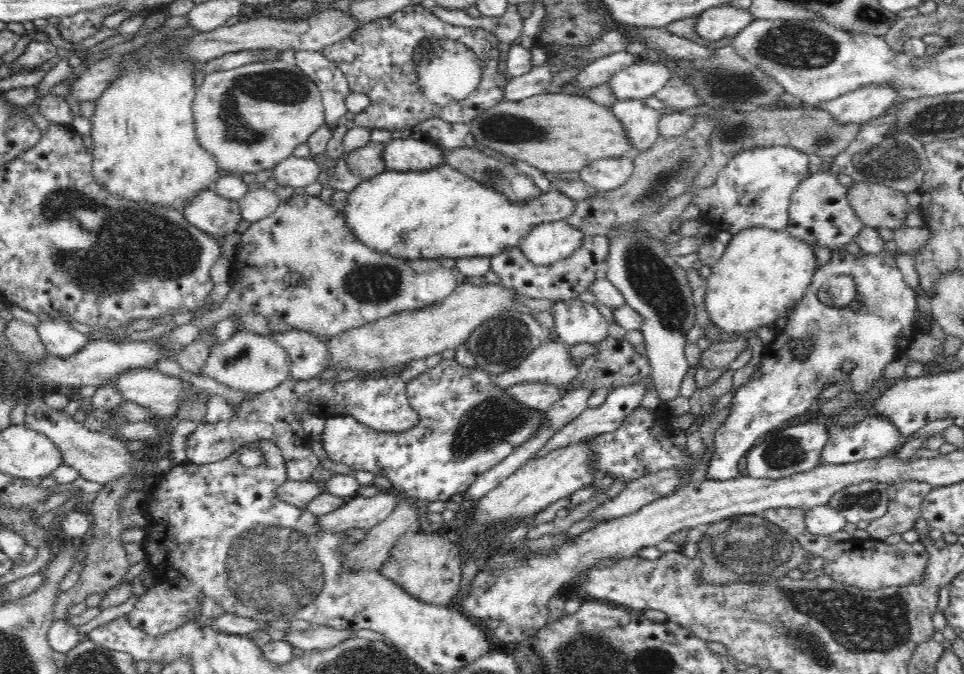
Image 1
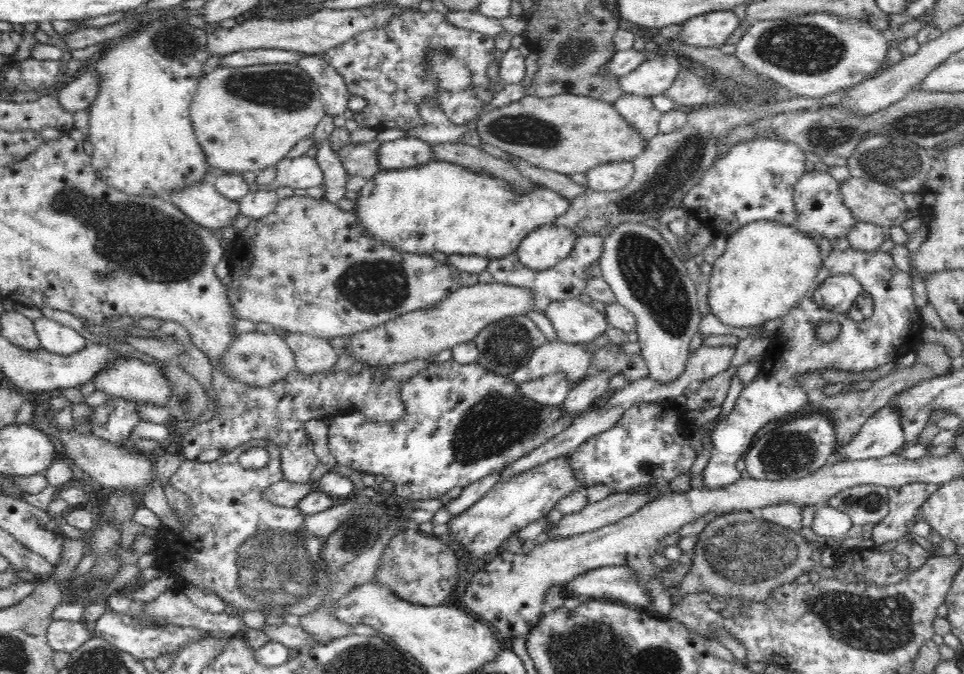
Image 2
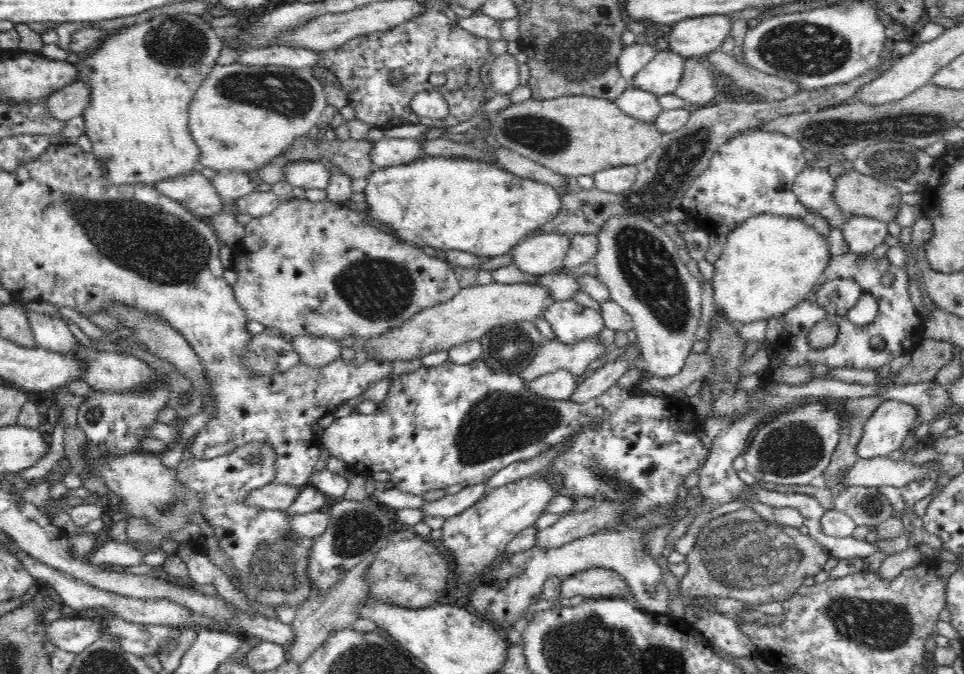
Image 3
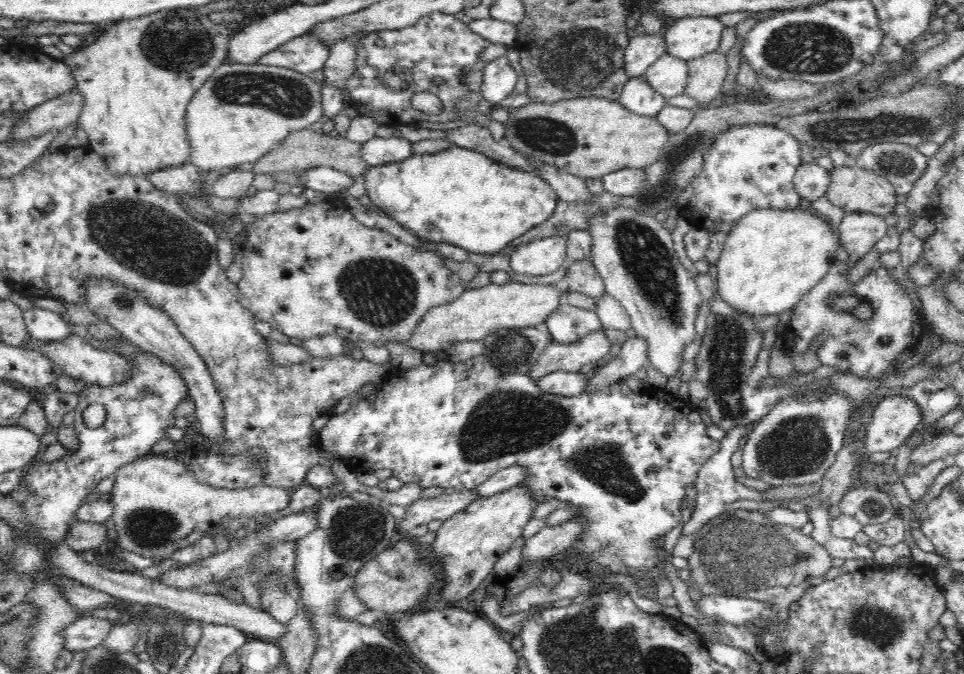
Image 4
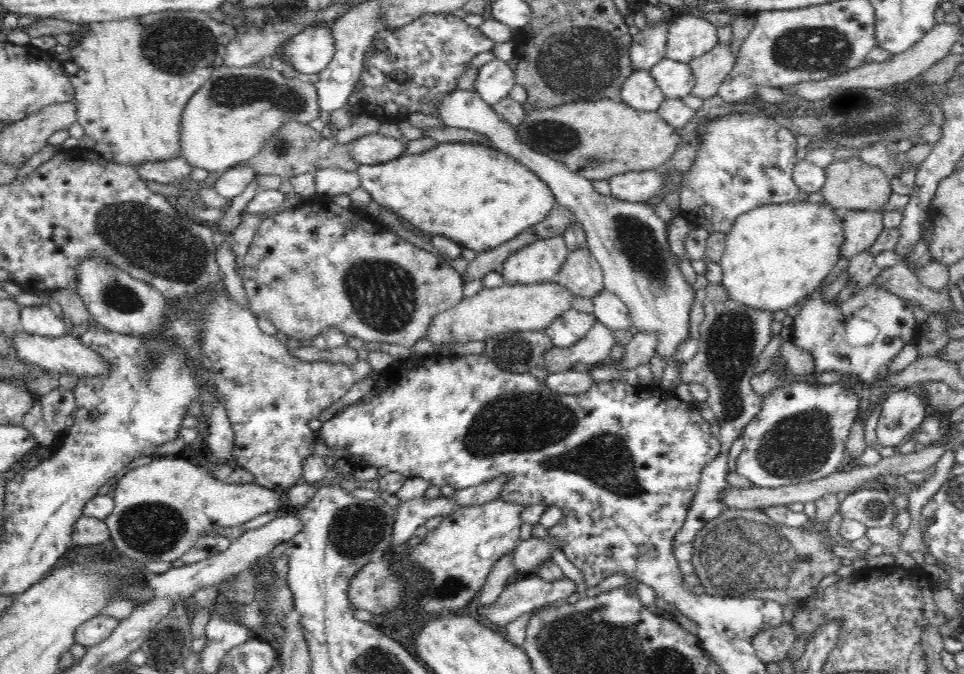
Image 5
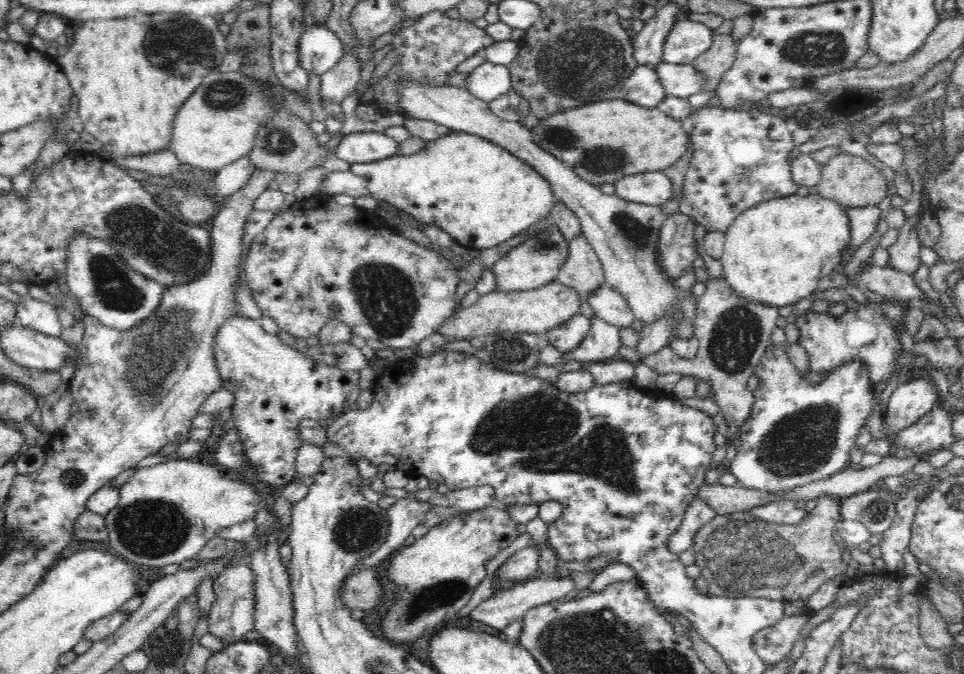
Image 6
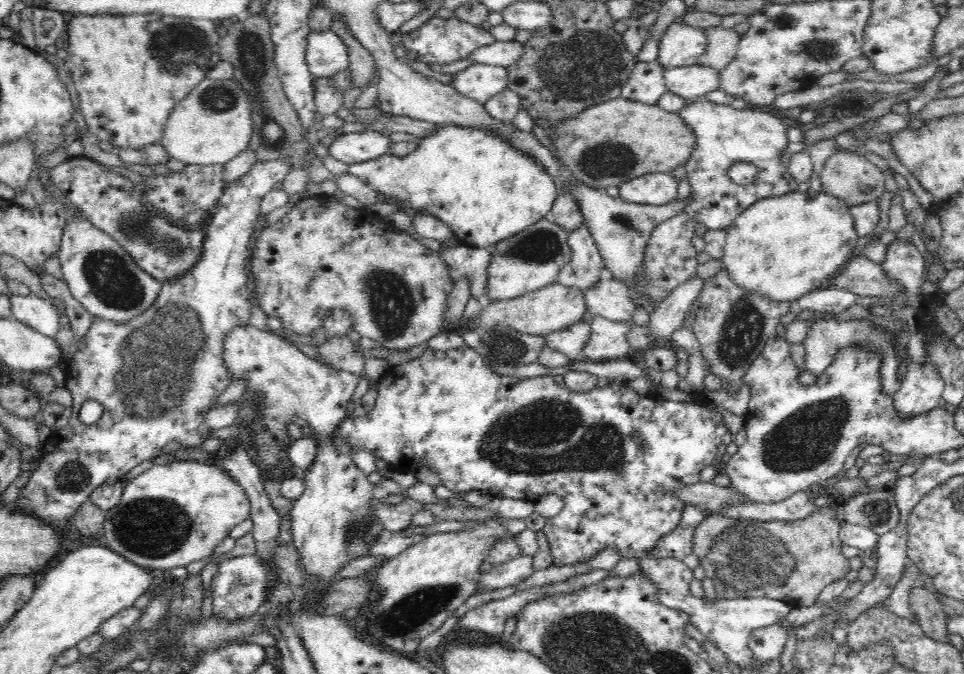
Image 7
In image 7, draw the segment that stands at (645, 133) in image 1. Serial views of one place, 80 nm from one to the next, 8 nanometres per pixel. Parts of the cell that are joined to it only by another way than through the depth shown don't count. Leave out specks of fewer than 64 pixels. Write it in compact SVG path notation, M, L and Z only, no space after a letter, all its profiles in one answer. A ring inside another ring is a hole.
M637 62L630 78L621 88L621 97L644 104L656 105L667 91L664 66L654 62Z

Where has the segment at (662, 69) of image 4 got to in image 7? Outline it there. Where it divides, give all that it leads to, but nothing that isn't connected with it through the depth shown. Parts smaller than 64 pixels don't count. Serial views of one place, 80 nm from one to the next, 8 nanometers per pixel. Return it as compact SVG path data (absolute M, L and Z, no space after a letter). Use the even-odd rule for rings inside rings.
M700 65L665 68L664 80L668 91L691 101L720 89L720 73Z

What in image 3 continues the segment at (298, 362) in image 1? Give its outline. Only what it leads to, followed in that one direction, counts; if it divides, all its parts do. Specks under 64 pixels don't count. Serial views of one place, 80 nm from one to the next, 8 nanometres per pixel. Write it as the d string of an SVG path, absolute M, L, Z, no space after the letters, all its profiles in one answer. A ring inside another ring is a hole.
M298 336L290 338L296 352L300 354L300 362L310 367L321 367L334 362L340 357L340 344L330 337Z

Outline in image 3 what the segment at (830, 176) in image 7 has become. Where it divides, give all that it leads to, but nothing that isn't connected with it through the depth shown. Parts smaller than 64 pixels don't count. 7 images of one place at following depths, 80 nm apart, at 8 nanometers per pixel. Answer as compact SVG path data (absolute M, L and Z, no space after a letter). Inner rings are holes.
M854 168L835 178L833 200L844 218L868 217L888 224L900 209L900 196L901 192L895 186L860 174Z

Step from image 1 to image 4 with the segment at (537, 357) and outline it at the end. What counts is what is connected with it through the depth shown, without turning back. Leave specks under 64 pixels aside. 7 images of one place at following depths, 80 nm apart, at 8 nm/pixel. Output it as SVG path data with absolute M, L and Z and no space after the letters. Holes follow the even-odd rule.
M603 327L571 344L558 344L552 341L540 354L536 364L530 368L528 375L538 382L550 372L579 371L584 364L596 364L600 358L607 356L611 346Z

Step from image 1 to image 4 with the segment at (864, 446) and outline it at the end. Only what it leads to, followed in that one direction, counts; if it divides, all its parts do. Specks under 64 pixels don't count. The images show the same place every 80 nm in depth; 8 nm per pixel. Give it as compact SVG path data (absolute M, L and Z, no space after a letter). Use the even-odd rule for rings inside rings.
M890 396L880 402L866 428L866 454L897 450L922 426L922 412L914 400Z

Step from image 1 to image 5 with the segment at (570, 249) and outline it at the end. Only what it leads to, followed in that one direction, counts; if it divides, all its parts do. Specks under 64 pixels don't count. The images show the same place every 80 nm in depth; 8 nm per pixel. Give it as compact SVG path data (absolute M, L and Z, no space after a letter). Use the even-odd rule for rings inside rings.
M563 235L527 244L498 268L506 285L534 285L556 279L568 257Z

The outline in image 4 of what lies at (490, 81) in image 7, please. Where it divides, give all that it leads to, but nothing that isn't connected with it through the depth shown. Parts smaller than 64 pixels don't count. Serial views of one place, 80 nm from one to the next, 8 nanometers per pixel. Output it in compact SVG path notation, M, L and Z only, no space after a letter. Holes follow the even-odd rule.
M500 56L486 64L483 71L481 94L490 104L502 102L513 94L519 74L510 66L506 56Z

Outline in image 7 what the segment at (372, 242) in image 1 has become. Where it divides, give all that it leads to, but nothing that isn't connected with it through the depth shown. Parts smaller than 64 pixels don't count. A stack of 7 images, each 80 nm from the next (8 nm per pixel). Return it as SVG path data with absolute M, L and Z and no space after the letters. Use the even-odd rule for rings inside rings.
M438 125L429 135L419 139L414 152L403 157L388 152L375 159L349 164L347 172L383 194L391 203L398 202L402 208L415 208L416 212L432 213L450 227L452 236L459 243L478 248L492 247L544 219L552 210L558 191L544 166L526 152L516 149L508 139L492 131L462 125Z

